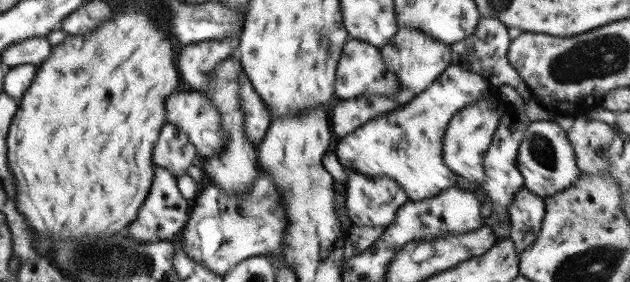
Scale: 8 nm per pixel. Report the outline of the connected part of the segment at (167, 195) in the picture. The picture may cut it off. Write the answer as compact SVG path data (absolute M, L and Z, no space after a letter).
M154 165L153 184L147 198L143 201L143 205L141 205L137 219L131 224L131 232L129 232L130 241L171 241L173 237L179 236L179 233L188 222L191 203L181 195L177 187L177 180L178 177L173 175L171 171Z

